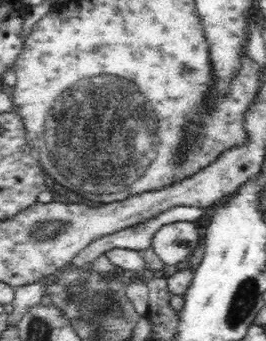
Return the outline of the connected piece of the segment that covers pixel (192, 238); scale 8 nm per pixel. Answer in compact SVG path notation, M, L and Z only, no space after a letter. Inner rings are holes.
M177 221L162 225L153 236L152 250L168 266L184 262L201 243L197 225L191 221Z

